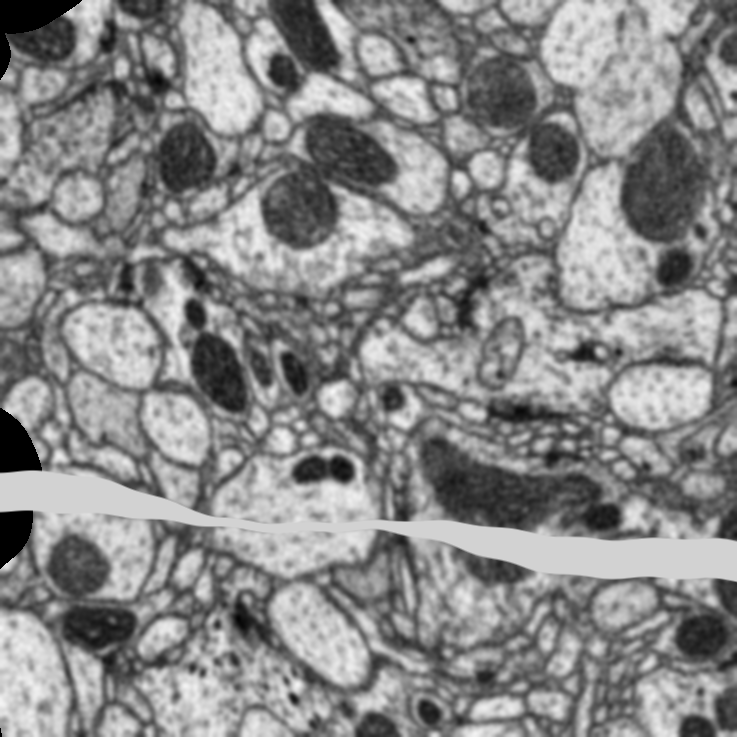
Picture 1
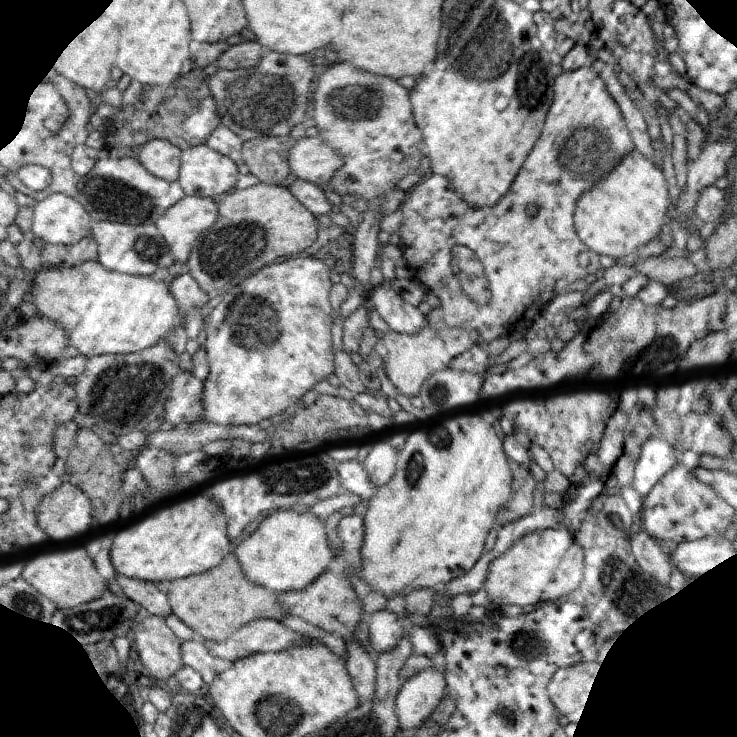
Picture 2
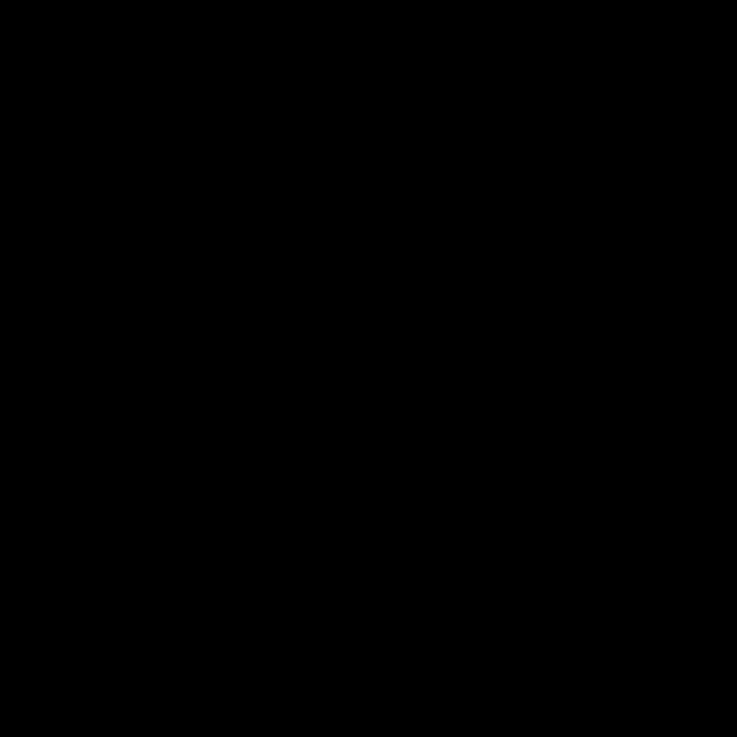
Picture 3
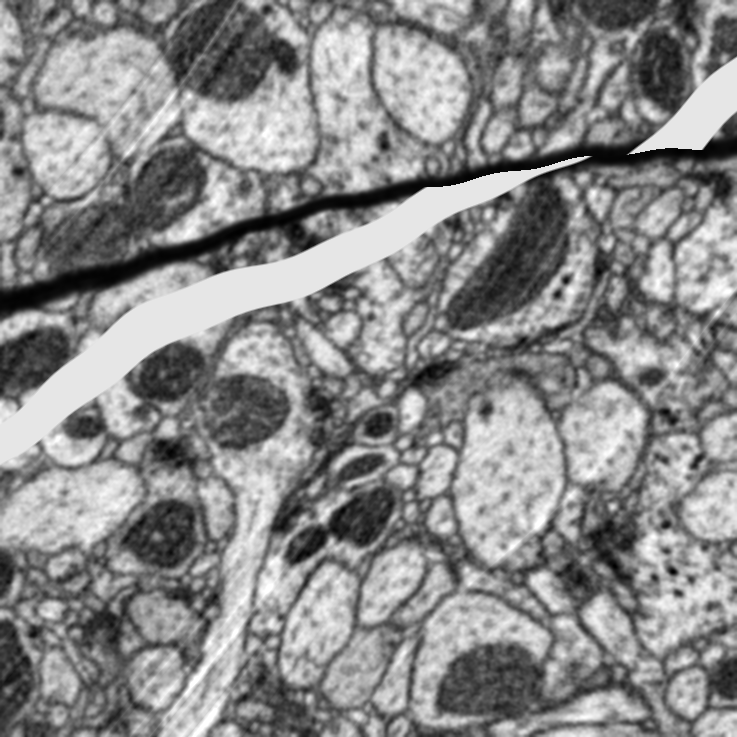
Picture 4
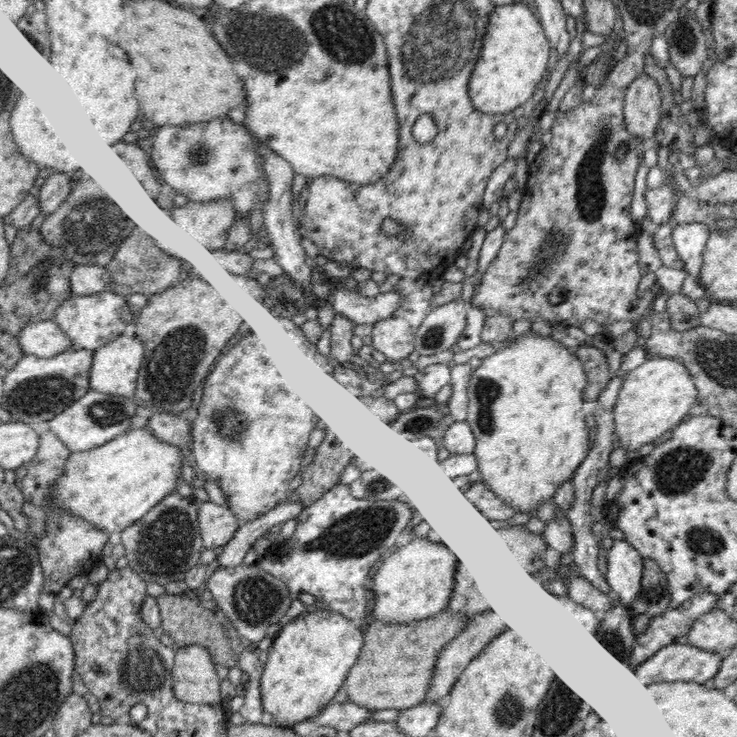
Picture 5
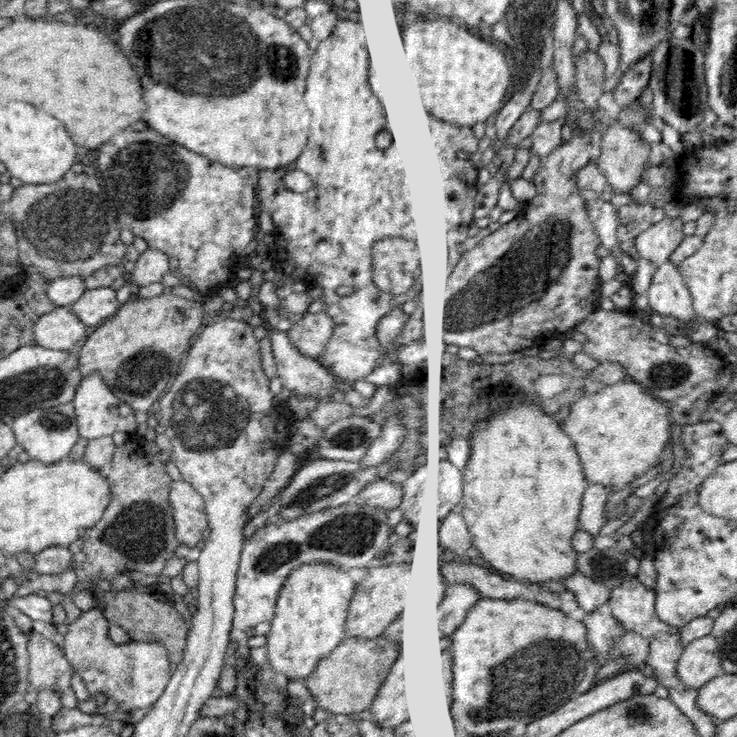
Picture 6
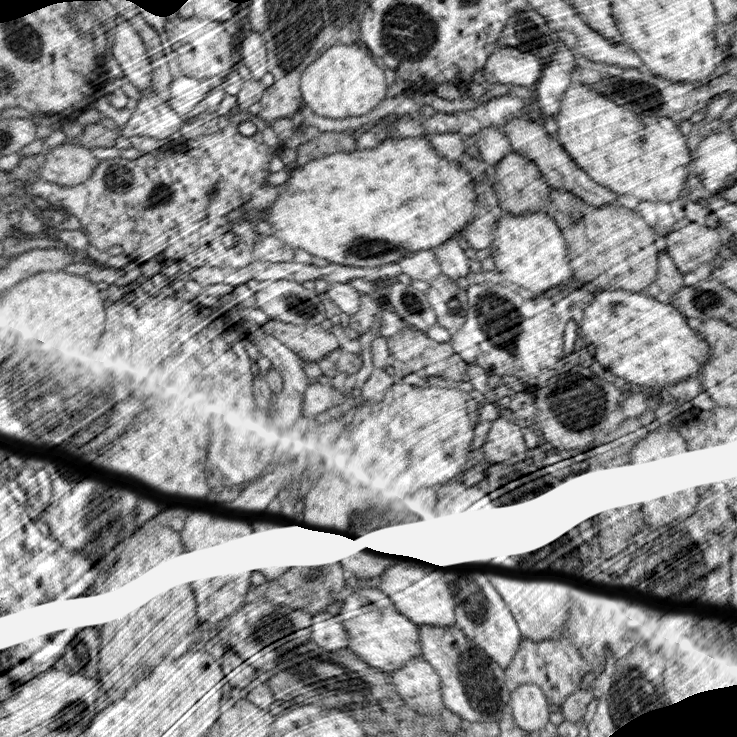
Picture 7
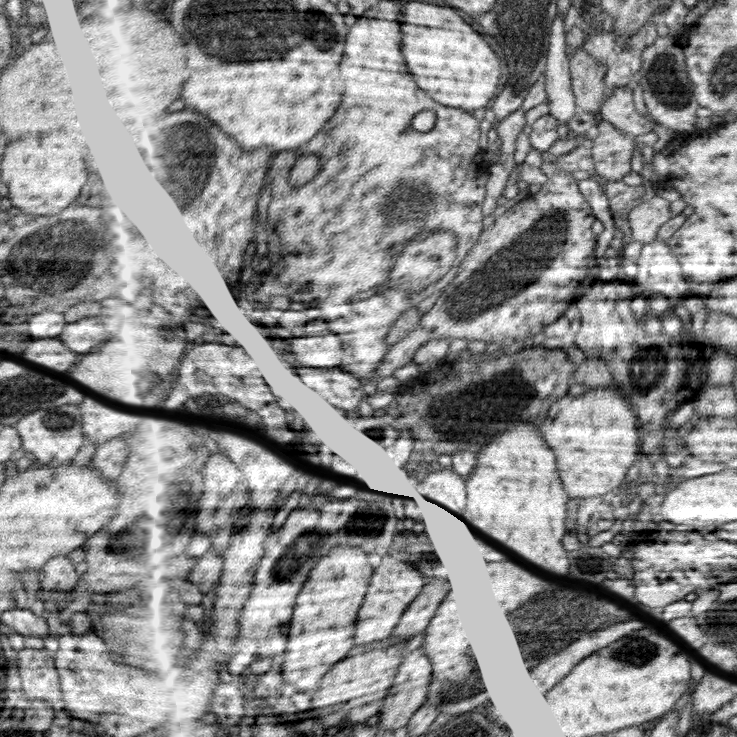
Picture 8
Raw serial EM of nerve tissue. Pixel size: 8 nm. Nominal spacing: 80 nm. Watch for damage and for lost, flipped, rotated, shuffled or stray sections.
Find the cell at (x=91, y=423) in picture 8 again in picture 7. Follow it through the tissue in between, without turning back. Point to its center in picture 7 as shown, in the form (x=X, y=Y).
(x=423, y=598)

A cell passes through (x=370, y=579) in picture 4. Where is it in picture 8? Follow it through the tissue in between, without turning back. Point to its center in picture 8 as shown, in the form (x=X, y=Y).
(x=394, y=587)

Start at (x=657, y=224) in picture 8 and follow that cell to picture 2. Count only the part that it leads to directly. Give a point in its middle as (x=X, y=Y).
(x=699, y=434)

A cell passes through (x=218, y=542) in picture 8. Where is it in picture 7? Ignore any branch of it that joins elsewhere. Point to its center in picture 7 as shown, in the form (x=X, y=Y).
(x=505, y=443)

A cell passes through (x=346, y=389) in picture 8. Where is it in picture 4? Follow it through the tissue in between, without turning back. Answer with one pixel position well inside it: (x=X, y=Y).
(x=335, y=362)

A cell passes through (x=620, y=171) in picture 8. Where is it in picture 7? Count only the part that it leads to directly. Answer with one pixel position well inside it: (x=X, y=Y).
(x=68, y=164)

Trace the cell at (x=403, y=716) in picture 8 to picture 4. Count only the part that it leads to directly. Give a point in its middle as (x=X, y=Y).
(x=391, y=696)

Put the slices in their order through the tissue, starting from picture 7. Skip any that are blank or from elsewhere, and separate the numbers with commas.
7, 5, 2, 1, 4, 6, 8

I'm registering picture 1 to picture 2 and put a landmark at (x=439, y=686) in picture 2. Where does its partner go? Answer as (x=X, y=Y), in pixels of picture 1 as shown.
(x=184, y=638)

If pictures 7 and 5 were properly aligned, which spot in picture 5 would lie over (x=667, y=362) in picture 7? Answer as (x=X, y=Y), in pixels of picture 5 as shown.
(x=278, y=695)

